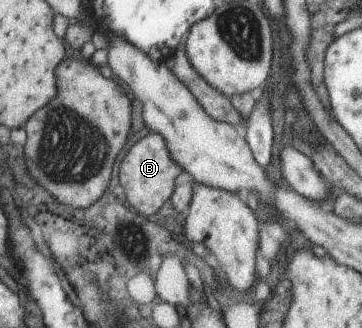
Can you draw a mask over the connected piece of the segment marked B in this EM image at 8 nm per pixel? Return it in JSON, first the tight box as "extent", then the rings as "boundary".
{"extent":[118,131,179,215],"boundary":[[[151,131],[137,141],[121,161],[118,175],[119,183],[125,191],[124,201],[129,201],[141,215],[153,215],[159,211],[165,199],[174,195],[175,179],[179,173],[179,162],[171,155],[169,145],[163,141],[163,135]]]}

